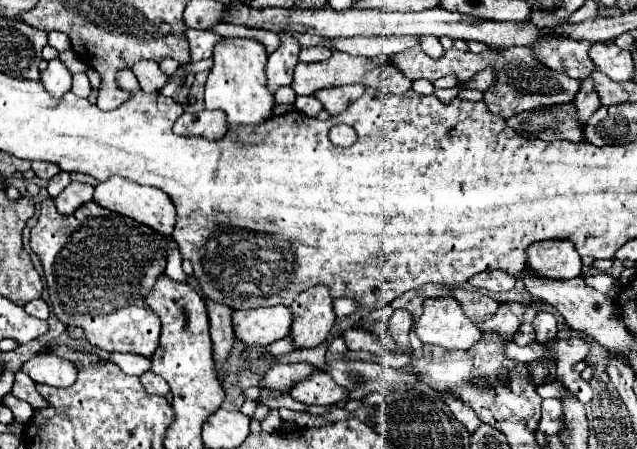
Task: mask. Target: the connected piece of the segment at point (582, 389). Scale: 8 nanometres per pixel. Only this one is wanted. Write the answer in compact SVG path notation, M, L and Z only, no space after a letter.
M566 338L566 340L554 340L548 342L546 348L552 348L558 356L558 380L566 384L570 392L576 394L576 398L582 404L588 404L592 400L592 388L588 382L580 378L578 372L574 372L574 364L584 360L592 348L592 344L584 338Z

